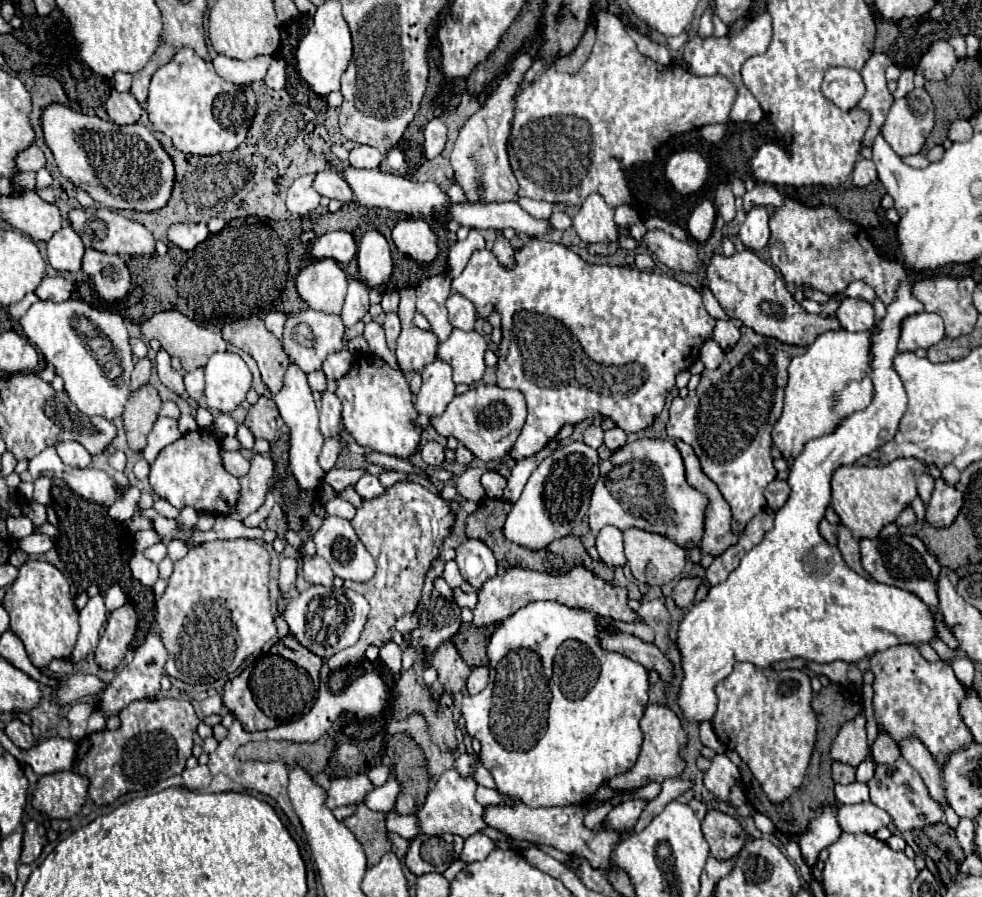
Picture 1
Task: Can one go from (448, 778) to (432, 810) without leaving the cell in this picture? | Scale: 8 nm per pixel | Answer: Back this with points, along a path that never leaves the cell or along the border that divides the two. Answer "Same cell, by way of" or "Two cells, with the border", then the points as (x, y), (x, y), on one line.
Same cell, by way of (440, 792)

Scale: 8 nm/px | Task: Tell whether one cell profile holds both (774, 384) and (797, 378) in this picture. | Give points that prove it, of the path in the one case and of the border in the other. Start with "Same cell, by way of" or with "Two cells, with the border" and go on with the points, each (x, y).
Two cells, with the border (773, 445), (771, 433), (783, 412), (783, 399), (785, 396), (785, 385), (788, 381), (787, 369), (789, 361), (793, 357), (804, 353), (806, 348)

